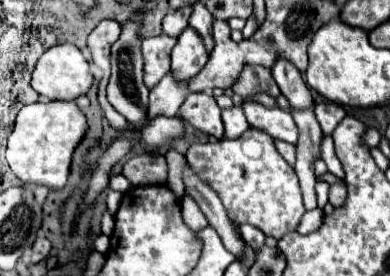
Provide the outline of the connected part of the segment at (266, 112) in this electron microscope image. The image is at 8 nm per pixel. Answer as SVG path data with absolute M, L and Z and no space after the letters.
M243 103L243 113L251 127L257 127L261 131L271 133L271 137L295 143L299 139L297 125L293 123L293 115L289 111L281 111L279 107L265 107L261 103Z

